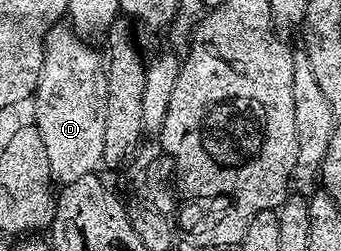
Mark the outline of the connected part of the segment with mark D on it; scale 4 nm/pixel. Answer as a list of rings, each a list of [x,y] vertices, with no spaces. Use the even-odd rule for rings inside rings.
[[[70,24],[53,26],[44,40],[40,80],[34,89],[33,121],[44,136],[50,176],[55,183],[80,180],[103,165],[104,122],[108,112],[108,84],[104,58],[89,46],[87,39]]]

